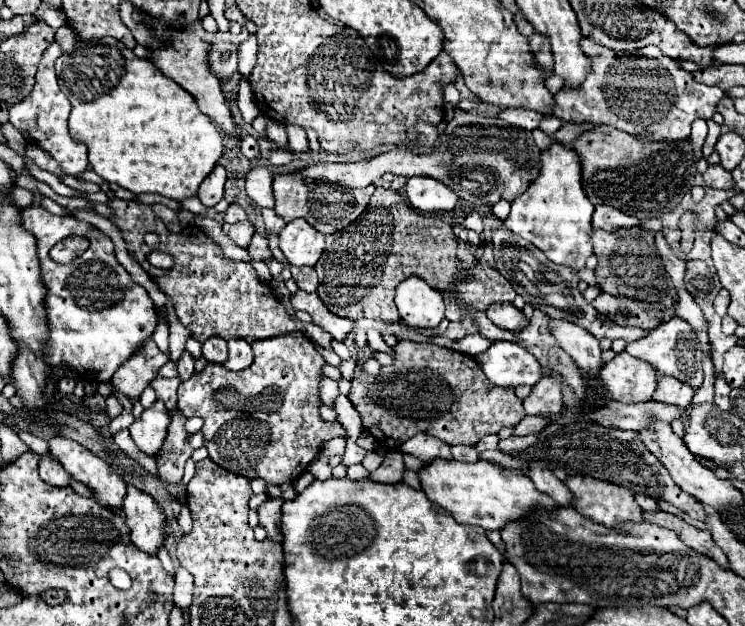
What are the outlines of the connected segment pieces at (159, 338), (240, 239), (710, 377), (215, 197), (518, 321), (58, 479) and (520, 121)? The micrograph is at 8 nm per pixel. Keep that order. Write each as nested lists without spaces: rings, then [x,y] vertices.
[[[164,321],[158,323],[152,339],[156,341],[156,345],[158,345],[158,349],[160,349],[162,353],[168,353],[168,325],[166,325]]]
[[[240,221],[240,223],[234,223],[234,225],[228,225],[224,223],[222,225],[222,231],[234,241],[238,243],[240,247],[248,247],[250,241],[252,241],[252,235],[256,233],[256,227],[252,225],[252,221]]]
[[[704,355],[702,359],[704,363],[704,383],[702,387],[696,391],[694,399],[692,399],[692,405],[698,405],[698,403],[712,403],[714,401],[714,365],[710,361],[710,357]]]
[[[216,165],[212,173],[200,183],[198,189],[198,199],[202,201],[204,207],[214,207],[222,199],[224,183],[226,183],[226,171],[222,165]]]
[[[512,303],[490,305],[490,309],[486,309],[486,315],[500,329],[516,329],[516,327],[524,329],[528,325],[528,321],[524,321],[522,311],[518,311]]]
[[[48,455],[40,459],[38,473],[40,473],[42,481],[56,485],[56,487],[66,487],[70,481],[70,475],[66,473],[66,469],[62,469],[62,465],[58,461],[52,461]]]
[[[504,109],[496,117],[504,119],[508,125],[518,125],[520,129],[528,129],[528,131],[536,129],[538,123],[542,121],[542,115],[530,109]]]

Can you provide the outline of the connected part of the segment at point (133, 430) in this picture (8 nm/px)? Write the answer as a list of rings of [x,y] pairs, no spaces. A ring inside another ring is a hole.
[[[154,401],[154,405],[150,409],[146,409],[140,419],[136,419],[128,431],[130,437],[134,439],[136,447],[140,451],[144,451],[146,455],[156,455],[158,449],[164,443],[166,437],[166,429],[170,425],[170,413],[168,409],[162,405],[162,401]]]

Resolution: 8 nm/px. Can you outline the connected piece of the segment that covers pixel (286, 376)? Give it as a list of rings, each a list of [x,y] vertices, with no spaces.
[[[284,333],[282,337],[270,337],[266,341],[254,341],[254,363],[242,371],[228,371],[224,365],[208,363],[202,373],[194,373],[178,387],[178,409],[190,417],[202,417],[204,445],[210,451],[210,459],[226,471],[244,475],[248,479],[262,477],[266,483],[282,485],[296,481],[318,455],[324,441],[334,437],[346,437],[346,429],[336,421],[324,421],[318,413],[318,383],[322,379],[324,357],[302,333]]]

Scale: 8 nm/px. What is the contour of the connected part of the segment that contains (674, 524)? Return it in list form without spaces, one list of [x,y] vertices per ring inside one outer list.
[[[644,511],[644,521],[656,523],[656,525],[660,525],[660,527],[668,527],[668,529],[674,531],[688,547],[694,547],[698,553],[708,555],[708,557],[714,559],[718,565],[728,567],[726,555],[724,555],[722,549],[714,543],[714,539],[712,539],[710,533],[700,531],[700,529],[688,525],[686,521],[682,521],[680,517],[670,515],[670,513],[664,513],[664,511]]]

